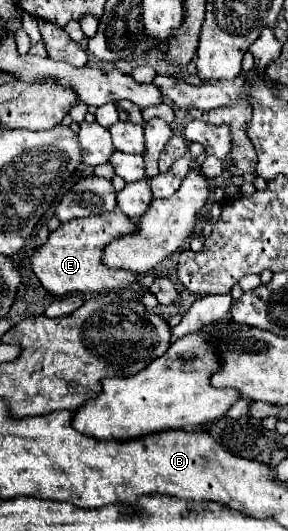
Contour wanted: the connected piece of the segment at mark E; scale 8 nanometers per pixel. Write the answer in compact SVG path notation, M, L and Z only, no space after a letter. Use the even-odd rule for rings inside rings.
M119 209L111 213L71 219L67 223L61 223L55 231L51 231L47 243L41 245L31 255L31 269L41 281L43 289L47 289L51 295L99 293L105 289L127 287L135 283L135 273L123 269L109 269L101 263L101 257L103 257L103 247L107 243L131 231L135 231L135 223L127 219L127 215L123 215Z

